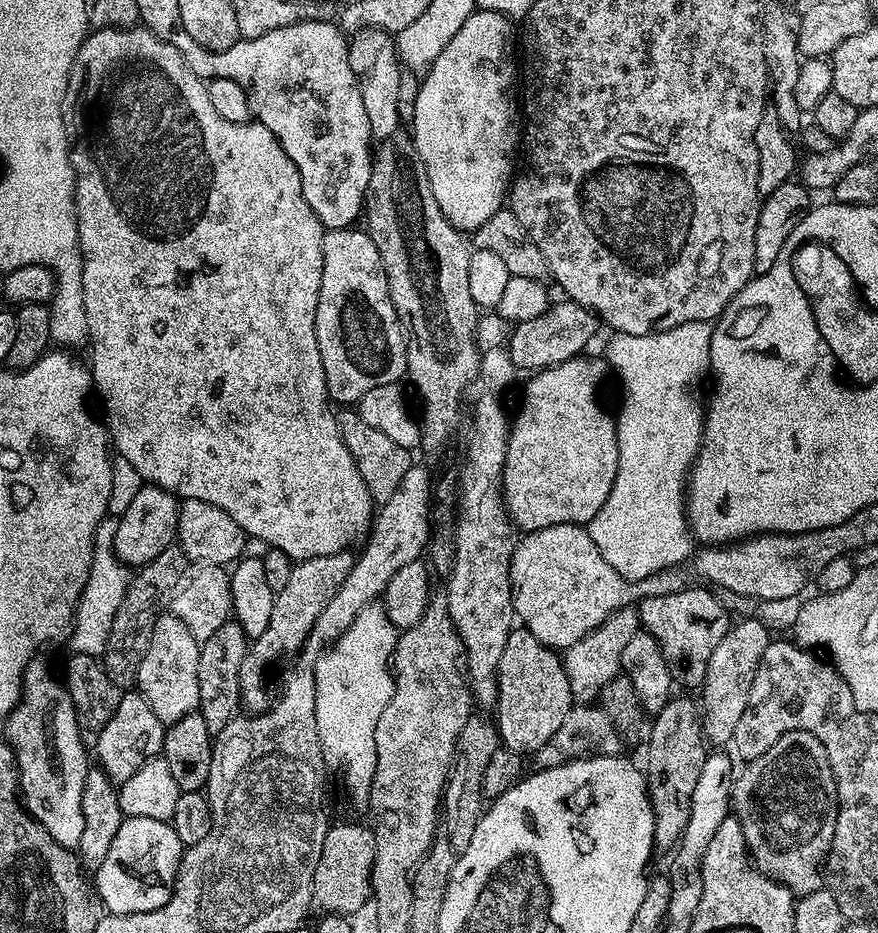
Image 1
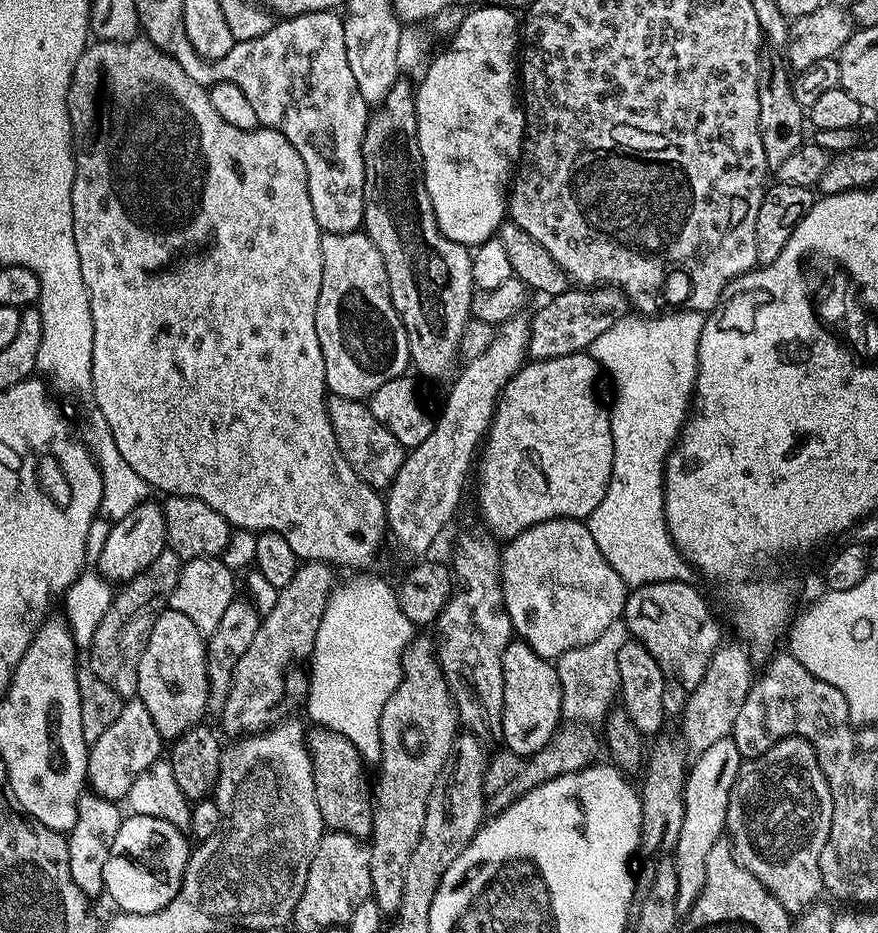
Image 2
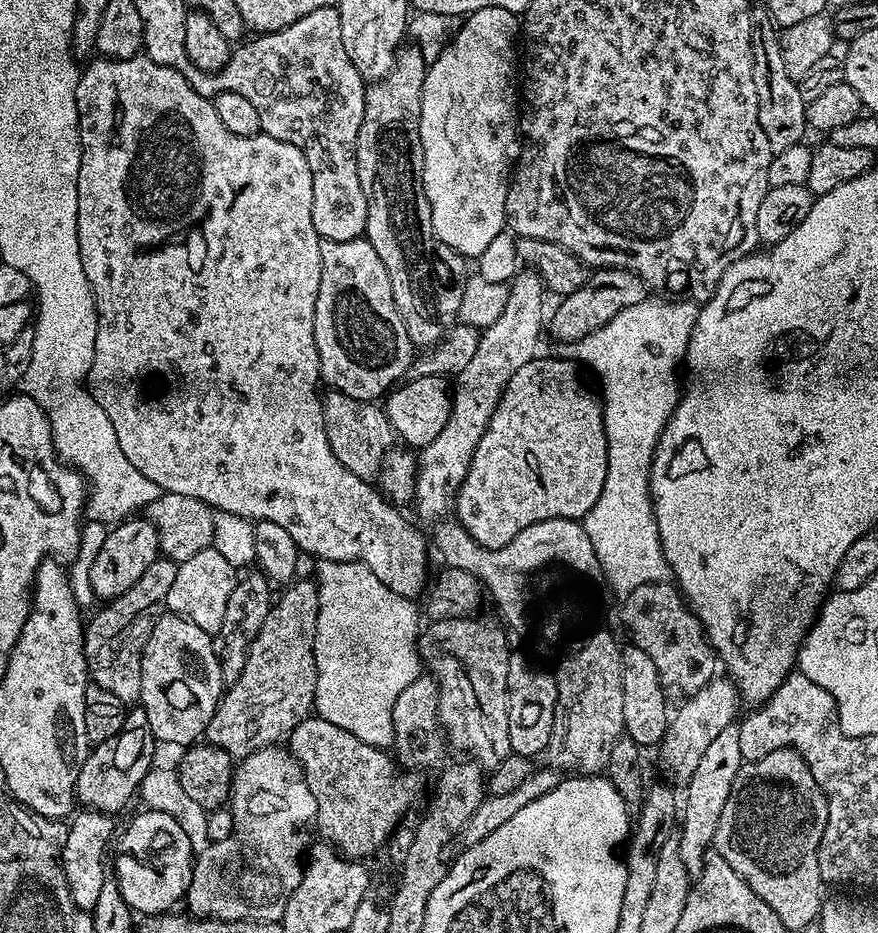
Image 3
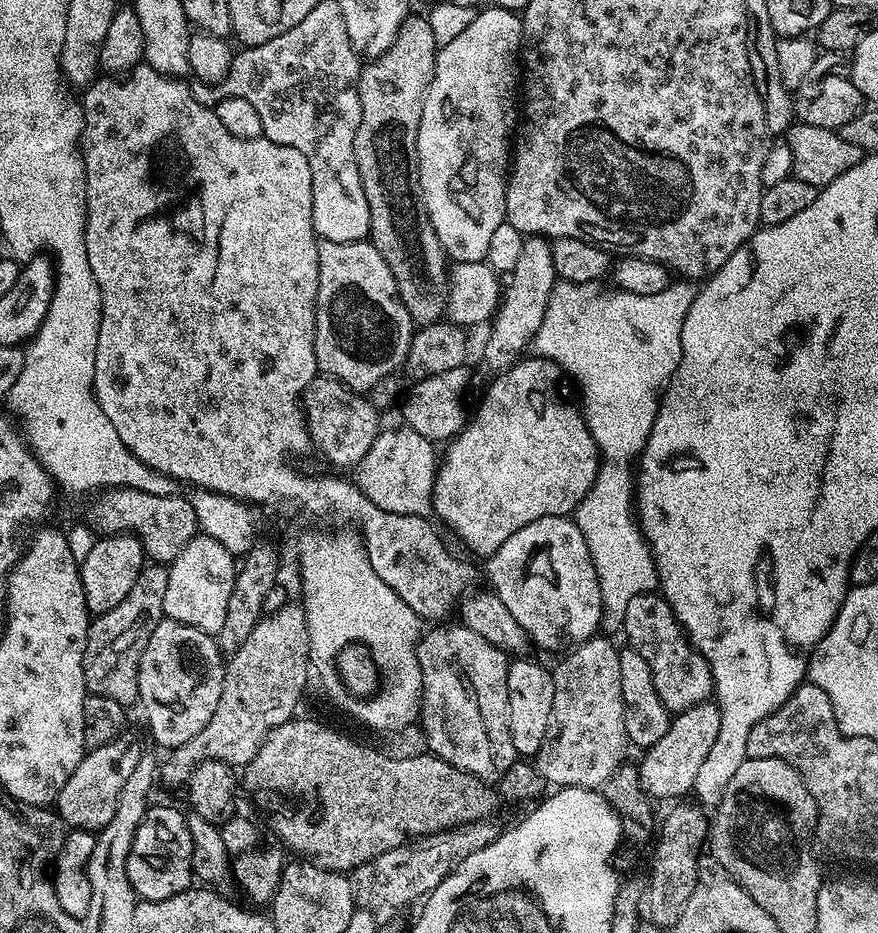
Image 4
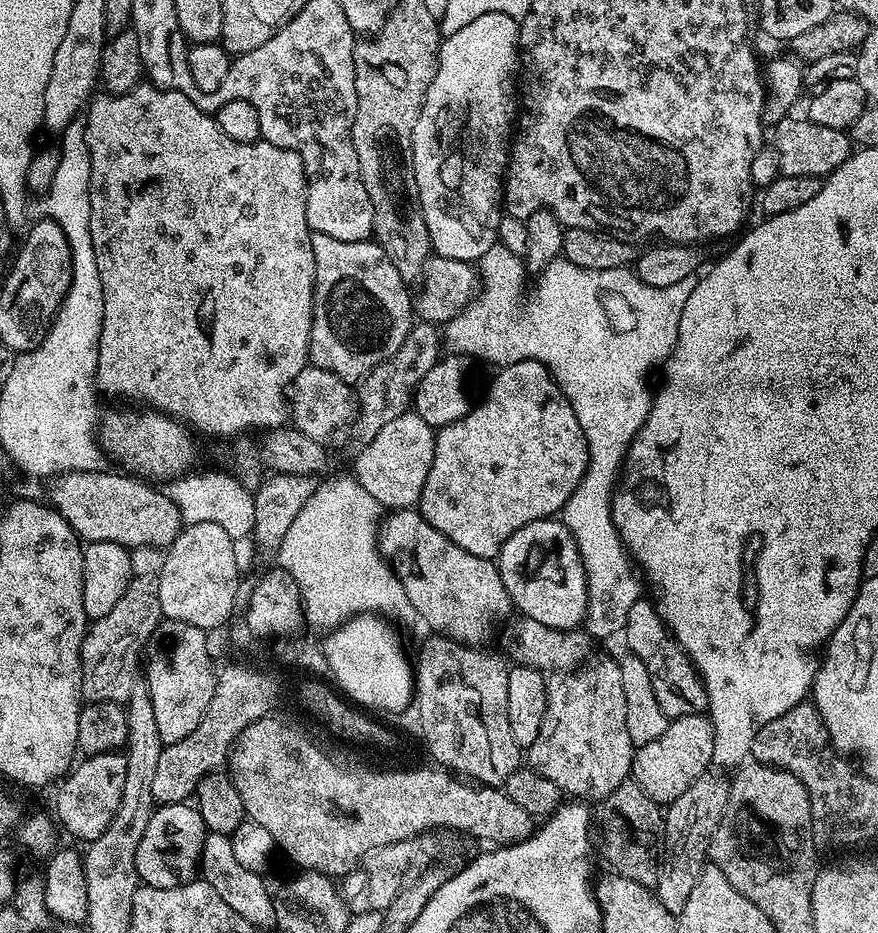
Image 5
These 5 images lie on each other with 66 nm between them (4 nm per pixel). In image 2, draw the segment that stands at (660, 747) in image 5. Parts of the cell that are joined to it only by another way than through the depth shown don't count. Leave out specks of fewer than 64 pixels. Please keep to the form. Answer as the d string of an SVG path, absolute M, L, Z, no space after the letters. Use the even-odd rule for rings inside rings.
M721 643L706 666L706 674L702 674L702 682L687 693L679 735L689 753L698 754L706 750L706 746L714 746L714 742L731 737L734 718L738 718L738 710L742 710L742 702L746 702L754 679L749 649L745 648L740 644Z

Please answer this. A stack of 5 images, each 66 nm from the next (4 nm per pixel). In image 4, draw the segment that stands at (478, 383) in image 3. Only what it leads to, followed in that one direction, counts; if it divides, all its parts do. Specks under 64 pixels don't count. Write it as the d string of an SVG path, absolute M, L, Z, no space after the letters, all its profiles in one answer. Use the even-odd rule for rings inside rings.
M529 235L518 254L518 263L507 280L496 315L487 329L488 337L484 340L484 360L495 370L507 370L521 359L525 355L524 347L527 349L531 345L538 326L542 324L544 311L552 297L552 287L558 282L551 243L543 236Z

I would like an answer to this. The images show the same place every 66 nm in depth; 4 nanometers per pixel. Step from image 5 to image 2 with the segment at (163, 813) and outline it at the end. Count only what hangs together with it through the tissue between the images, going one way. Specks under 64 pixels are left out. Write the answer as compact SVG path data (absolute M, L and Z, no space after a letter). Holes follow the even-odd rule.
M128 814L121 819L104 871L104 892L121 913L137 916L157 912L176 897L190 855L189 837L184 835L162 818Z

